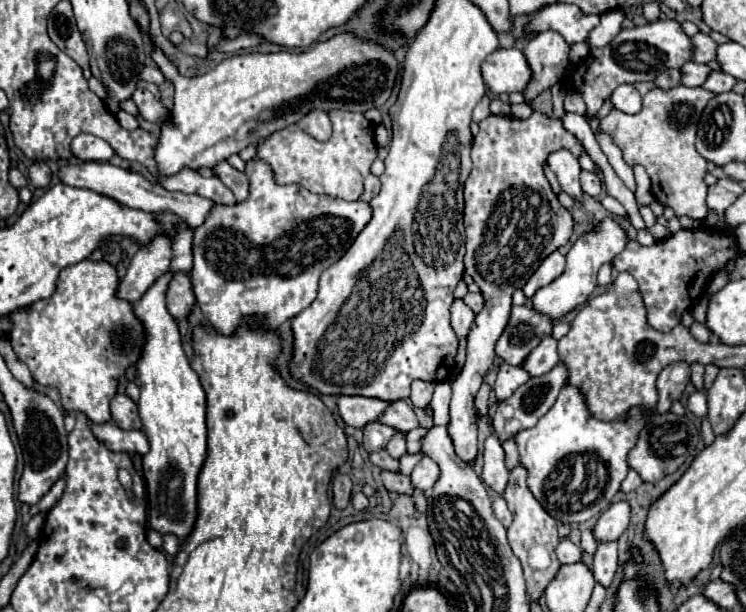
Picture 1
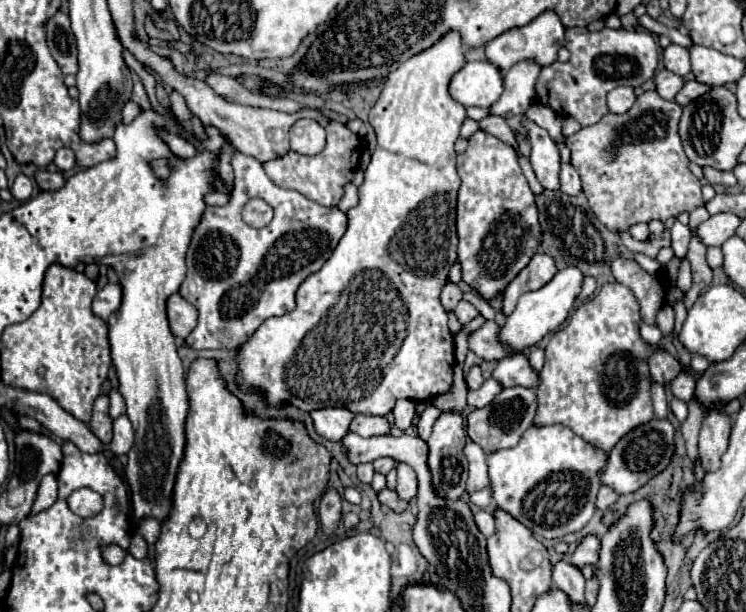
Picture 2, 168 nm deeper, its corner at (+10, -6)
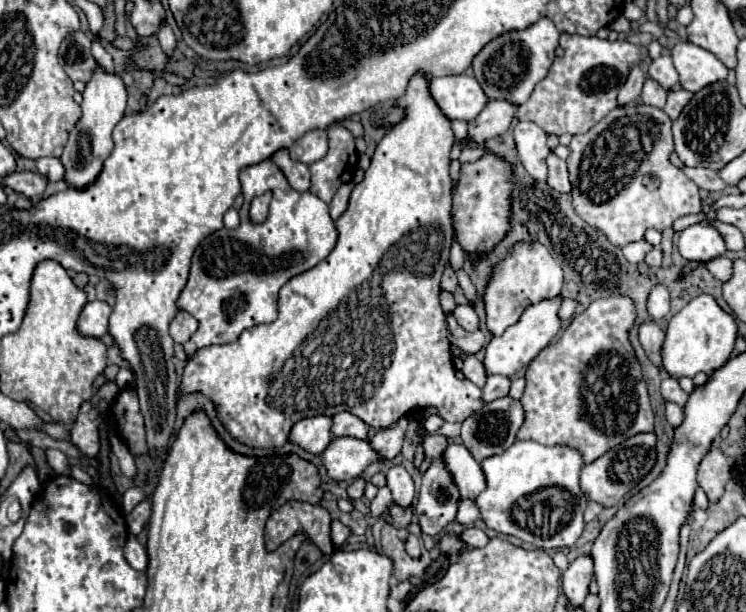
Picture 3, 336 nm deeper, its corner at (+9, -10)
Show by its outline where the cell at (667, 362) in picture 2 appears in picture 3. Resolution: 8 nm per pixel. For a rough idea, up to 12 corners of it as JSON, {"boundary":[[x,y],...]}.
{"boundary":[[656,322],[640,324],[646,356],[658,366],[664,330]]}

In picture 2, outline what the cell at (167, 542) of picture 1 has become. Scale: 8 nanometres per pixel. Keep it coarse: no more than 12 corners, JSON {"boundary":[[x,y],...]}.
{"boundary":[[153,518],[137,524],[137,532],[155,544],[161,534],[161,524]]}

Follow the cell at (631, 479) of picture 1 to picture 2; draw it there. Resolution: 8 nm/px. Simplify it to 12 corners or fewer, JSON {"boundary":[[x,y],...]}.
{"boundary":[[603,486],[597,496],[597,508],[605,510],[619,500],[613,488]]}

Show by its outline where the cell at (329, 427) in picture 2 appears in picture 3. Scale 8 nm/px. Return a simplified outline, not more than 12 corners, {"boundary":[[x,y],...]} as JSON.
{"boundary":[[330,418],[296,422],[288,442],[310,454],[330,444]]}

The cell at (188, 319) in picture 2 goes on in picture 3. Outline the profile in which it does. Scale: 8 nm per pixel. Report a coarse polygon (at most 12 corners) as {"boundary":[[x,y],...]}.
{"boundary":[[178,312],[170,322],[170,336],[184,344],[198,328],[198,320]]}

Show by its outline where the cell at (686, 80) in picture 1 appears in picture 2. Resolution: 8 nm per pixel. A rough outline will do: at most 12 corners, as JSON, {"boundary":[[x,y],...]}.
{"boundary":[[659,68],[655,74],[661,98],[673,100],[685,78]]}

